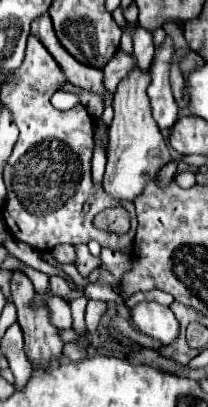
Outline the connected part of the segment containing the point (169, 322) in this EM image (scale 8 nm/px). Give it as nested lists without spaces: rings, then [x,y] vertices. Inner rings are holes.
[[[143,302],[131,308],[131,318],[133,318],[133,324],[143,334],[151,336],[163,346],[173,344],[179,338],[179,322],[167,306],[161,306],[155,302]]]

